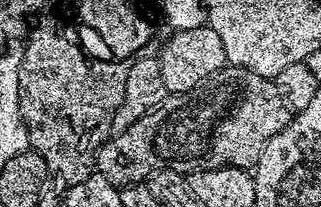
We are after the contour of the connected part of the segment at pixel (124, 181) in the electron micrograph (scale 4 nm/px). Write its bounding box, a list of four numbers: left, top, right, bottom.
[94,65,293,187]

